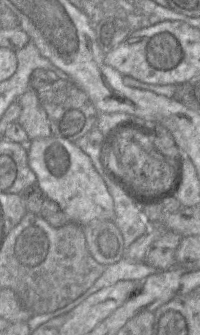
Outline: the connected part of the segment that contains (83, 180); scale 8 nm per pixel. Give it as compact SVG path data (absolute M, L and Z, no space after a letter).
M52 135L32 140L26 146L28 164L36 175L36 184L46 198L59 205L67 216L68 222L84 226L92 221L114 221L113 198L90 157L75 142Z

